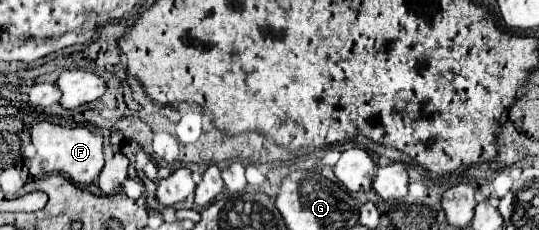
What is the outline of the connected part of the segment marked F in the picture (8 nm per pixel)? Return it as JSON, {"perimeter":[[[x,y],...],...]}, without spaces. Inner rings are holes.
{"perimeter":[[[37,123],[31,129],[31,141],[37,149],[35,159],[29,165],[31,177],[43,177],[47,173],[63,173],[75,183],[93,183],[103,169],[103,137],[87,127],[61,127],[51,123]]]}

